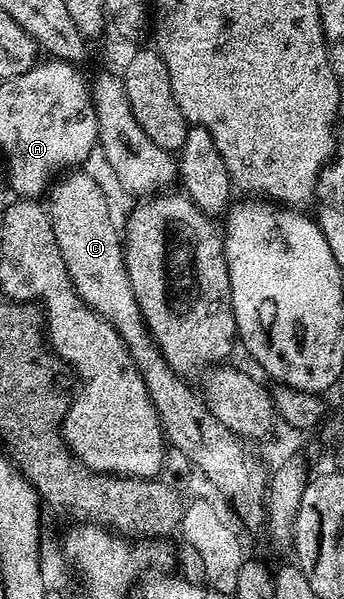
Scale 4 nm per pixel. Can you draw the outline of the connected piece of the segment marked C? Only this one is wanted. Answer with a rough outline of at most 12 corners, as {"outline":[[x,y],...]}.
{"outline":[[72,170],[50,215],[76,292],[124,339],[167,443],[266,520],[269,473],[166,362],[104,188]]}

